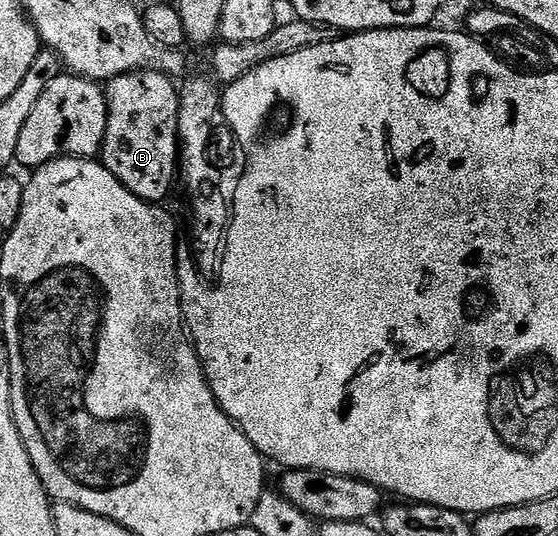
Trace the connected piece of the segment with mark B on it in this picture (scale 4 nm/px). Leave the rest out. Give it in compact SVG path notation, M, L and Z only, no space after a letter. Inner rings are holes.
M152 67L139 69L135 73L124 73L114 77L104 86L107 103L107 131L105 144L101 146L100 160L139 199L154 203L164 202L164 197L173 189L173 176L179 173L179 138L177 120L181 110L181 94L178 86L173 86L174 78Z

